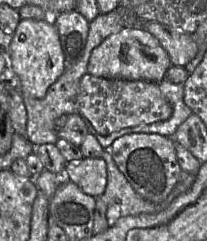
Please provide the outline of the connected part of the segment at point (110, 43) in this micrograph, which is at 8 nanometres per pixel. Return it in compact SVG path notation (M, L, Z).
M139 25L124 28L108 36L94 48L89 58L87 72L99 78L160 83L165 79L170 65L172 65L170 57L159 41Z

